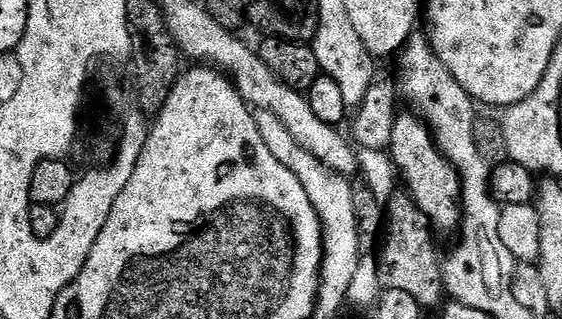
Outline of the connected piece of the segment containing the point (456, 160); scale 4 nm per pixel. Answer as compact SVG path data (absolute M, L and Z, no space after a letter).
M413 34L411 39L407 41L401 50L400 56L400 75L398 74L398 93L399 96L411 106L409 107L413 114L419 118L427 118L429 126L434 130L434 137L437 142L437 146L445 158L449 159L456 168L460 176L461 184L461 204L462 204L462 227L465 229L478 229L474 233L482 233L482 239L484 237L490 237L492 233L498 235L498 225L500 224L500 211L501 206L496 200L492 198L491 191L488 189L488 177L490 174L489 164L477 153L474 146L473 139L473 121L476 118L475 102L469 97L468 94L458 85L458 81L450 73L442 61L432 51L432 46L429 40L425 37L419 36L420 34Z

